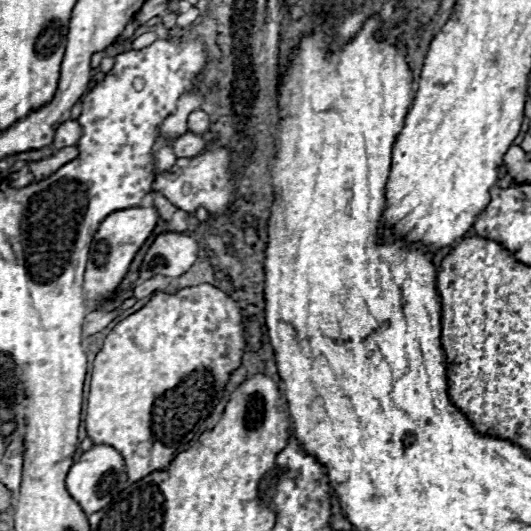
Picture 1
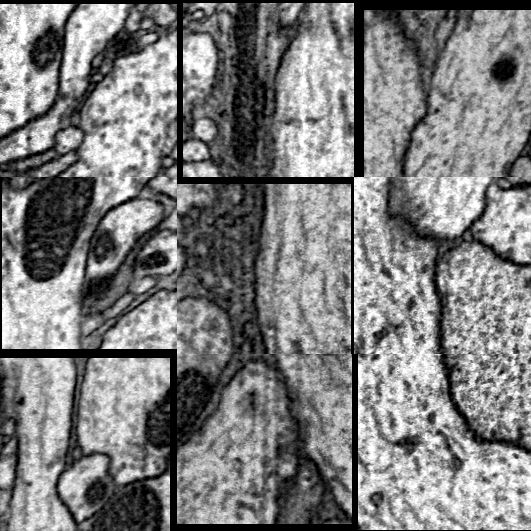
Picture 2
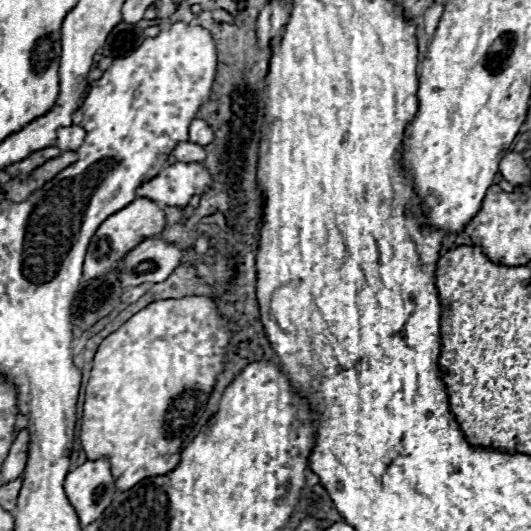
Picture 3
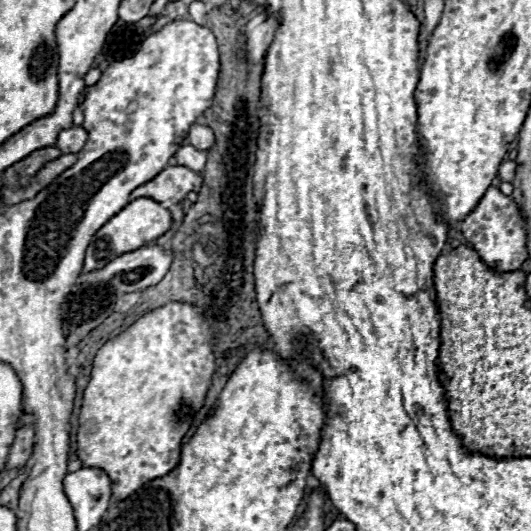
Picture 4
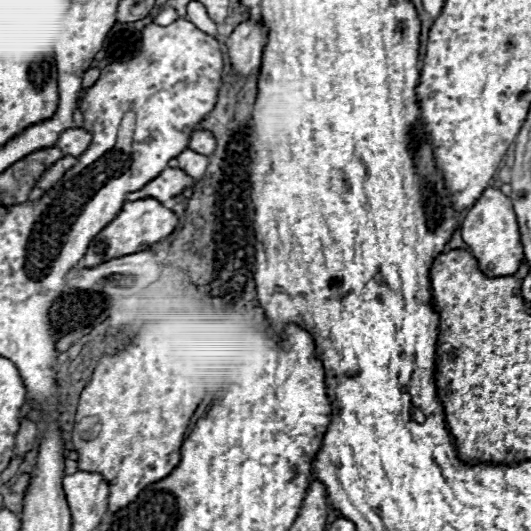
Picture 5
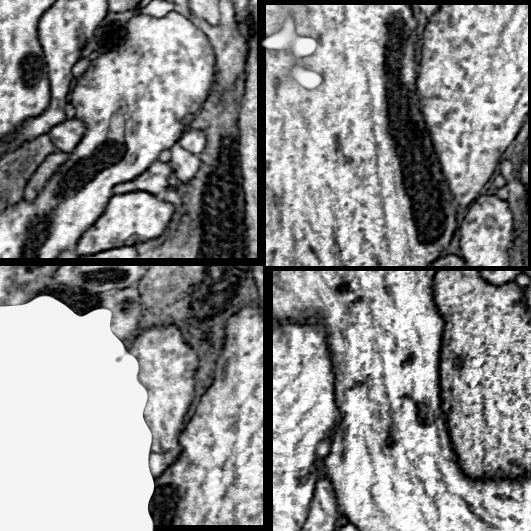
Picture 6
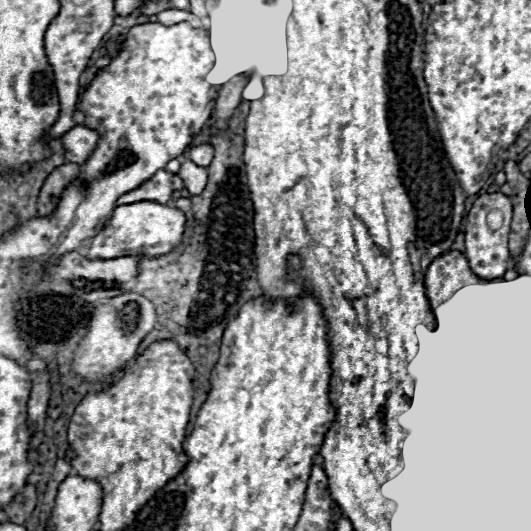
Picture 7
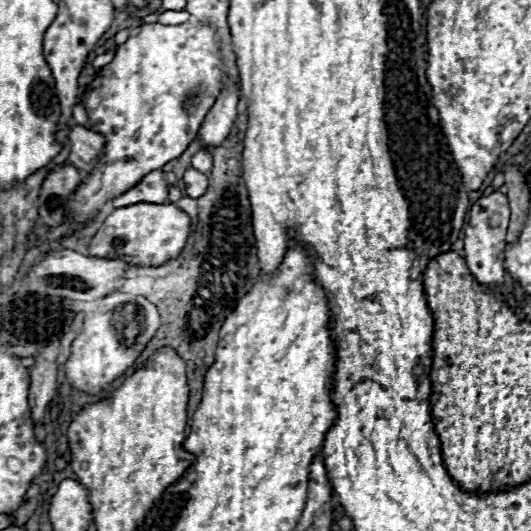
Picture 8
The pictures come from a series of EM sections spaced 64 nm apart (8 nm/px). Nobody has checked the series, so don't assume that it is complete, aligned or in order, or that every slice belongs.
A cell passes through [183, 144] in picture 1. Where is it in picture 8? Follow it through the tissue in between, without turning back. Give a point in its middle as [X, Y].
[197, 184]

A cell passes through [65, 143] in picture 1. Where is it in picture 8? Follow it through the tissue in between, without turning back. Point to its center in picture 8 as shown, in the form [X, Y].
[88, 146]

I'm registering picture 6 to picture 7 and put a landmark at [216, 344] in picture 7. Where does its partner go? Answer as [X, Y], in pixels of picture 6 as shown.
[213, 338]

